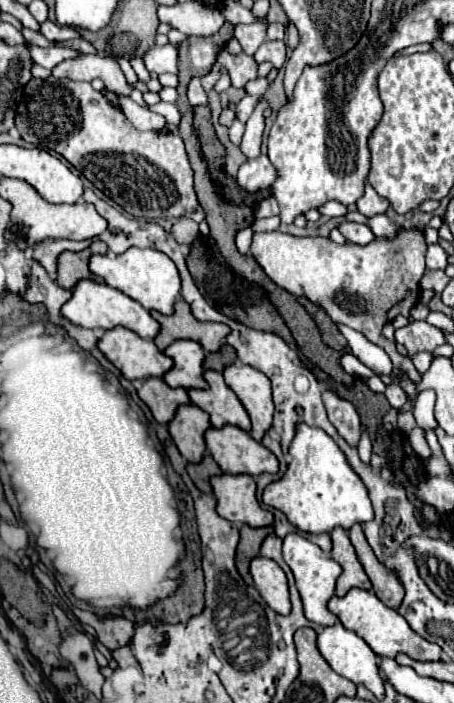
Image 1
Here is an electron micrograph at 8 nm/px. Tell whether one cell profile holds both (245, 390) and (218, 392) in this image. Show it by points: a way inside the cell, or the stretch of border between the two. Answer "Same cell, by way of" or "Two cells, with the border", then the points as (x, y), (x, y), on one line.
Two cells, with the border (223, 372), (227, 385), (235, 392), (235, 395), (245, 406), (251, 418), (252, 429), (250, 432)

